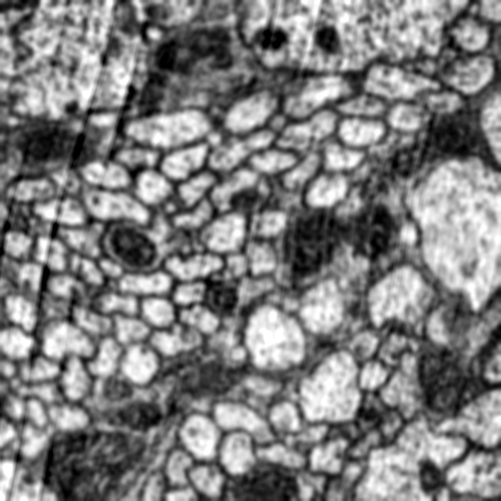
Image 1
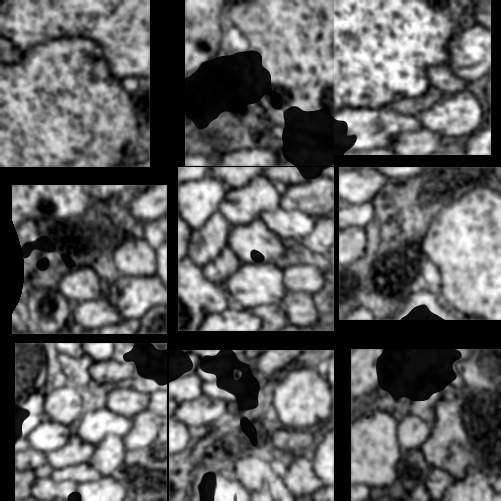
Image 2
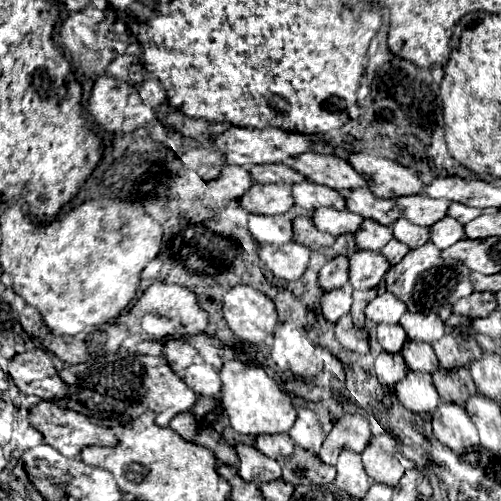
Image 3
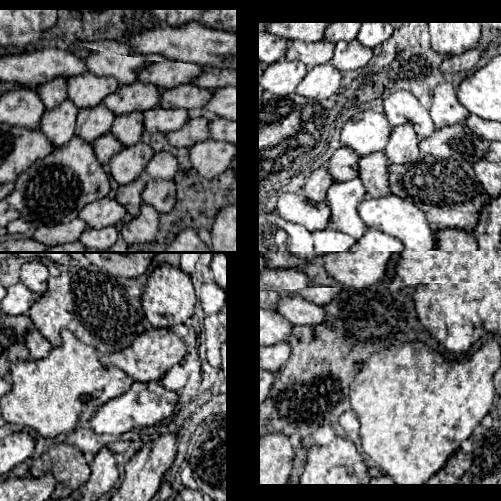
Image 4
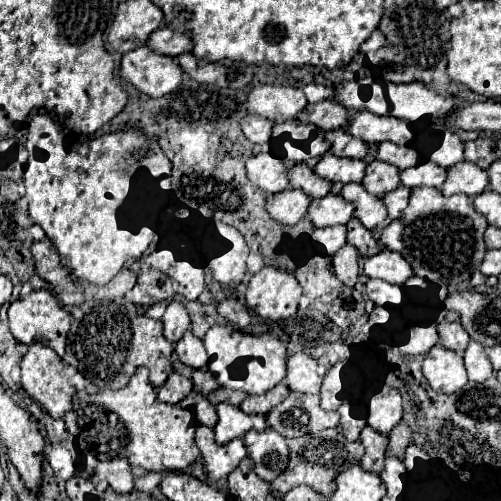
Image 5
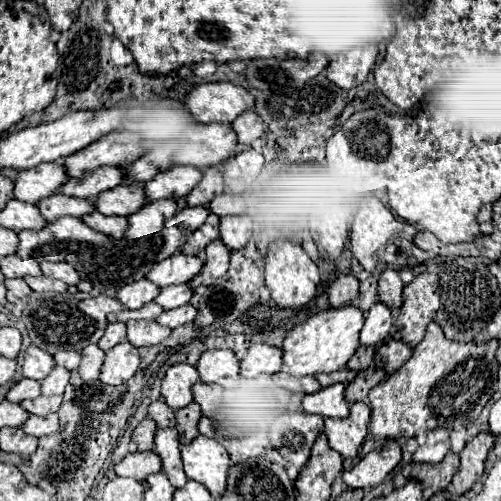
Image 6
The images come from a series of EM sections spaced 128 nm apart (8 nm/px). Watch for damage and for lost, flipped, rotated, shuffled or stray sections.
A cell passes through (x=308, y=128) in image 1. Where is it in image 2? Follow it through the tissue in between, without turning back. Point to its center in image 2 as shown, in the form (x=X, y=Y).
(x=316, y=200)

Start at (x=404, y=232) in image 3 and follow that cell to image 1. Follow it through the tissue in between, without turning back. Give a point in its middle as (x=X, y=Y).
(x=191, y=192)

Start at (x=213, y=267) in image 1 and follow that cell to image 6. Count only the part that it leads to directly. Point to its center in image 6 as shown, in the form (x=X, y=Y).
(x=178, y=269)

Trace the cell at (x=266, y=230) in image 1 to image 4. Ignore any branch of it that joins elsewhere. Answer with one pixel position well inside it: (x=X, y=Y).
(x=163, y=165)

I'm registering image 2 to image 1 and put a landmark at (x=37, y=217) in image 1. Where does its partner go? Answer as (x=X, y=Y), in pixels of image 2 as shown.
(x=96, y=322)

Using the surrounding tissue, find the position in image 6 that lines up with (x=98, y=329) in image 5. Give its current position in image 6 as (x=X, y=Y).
(x=470, y=285)

